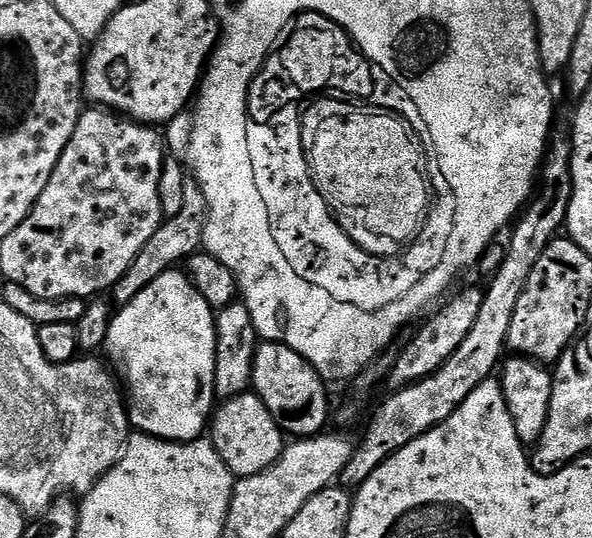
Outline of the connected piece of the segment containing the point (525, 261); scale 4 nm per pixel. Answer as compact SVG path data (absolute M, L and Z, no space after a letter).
M568 135L556 136L552 137L541 164L538 190L510 231L512 234L507 252L491 286L486 287L484 291L481 310L478 312L476 323L470 329L469 336L433 376L387 396L389 398L372 416L363 439L352 449L349 462L345 464L341 475L344 487L362 486L365 480L369 480L369 476L373 476L373 472L382 462L389 460L389 456L405 448L405 444L417 440L417 436L449 420L449 416L461 406L466 396L473 392L473 388L496 371L502 359L501 354L504 355L506 349L513 309L517 306L517 300L520 299L529 273L533 270L533 265L537 264L541 253L566 223L569 200L572 199L571 141Z

